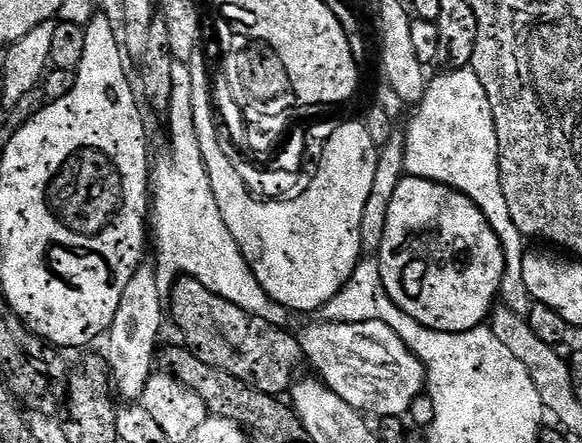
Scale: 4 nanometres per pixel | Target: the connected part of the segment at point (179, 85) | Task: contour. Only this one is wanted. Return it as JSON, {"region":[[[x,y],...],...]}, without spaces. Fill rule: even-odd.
{"region":[[[186,63],[174,65],[174,93],[172,103],[168,106],[168,164],[155,168],[154,186],[150,191],[150,221],[154,226],[154,247],[156,243],[157,259],[154,260],[161,276],[176,275],[202,281],[210,293],[218,293],[218,297],[226,297],[245,316],[257,315],[262,321],[270,321],[270,325],[287,328],[290,312],[287,307],[278,305],[262,289],[262,285],[254,277],[250,265],[238,249],[230,229],[226,229],[226,221],[222,221],[222,212],[218,210],[218,201],[214,201],[214,189],[210,189],[210,177],[206,173],[206,165],[202,161],[202,149],[198,145],[198,137],[194,129],[194,85],[192,84],[193,68]]]}

